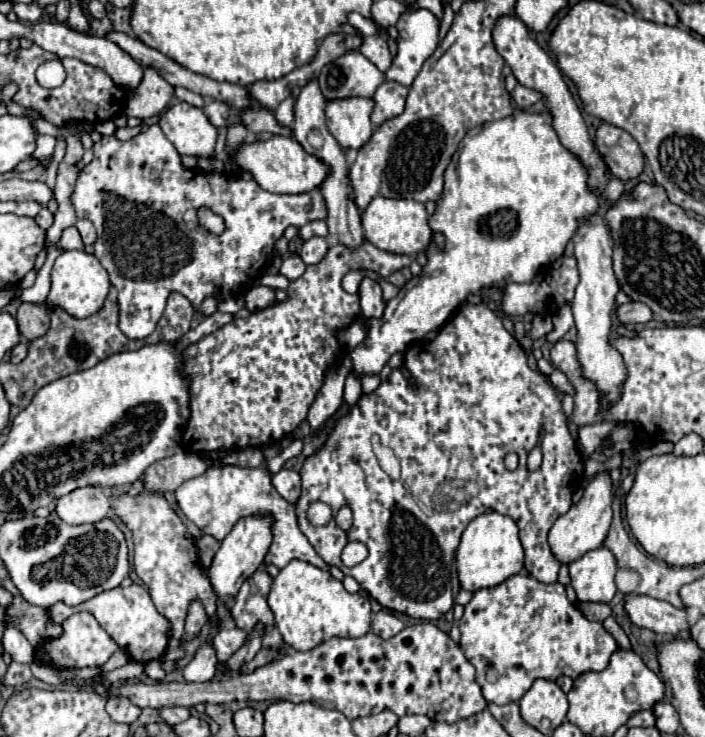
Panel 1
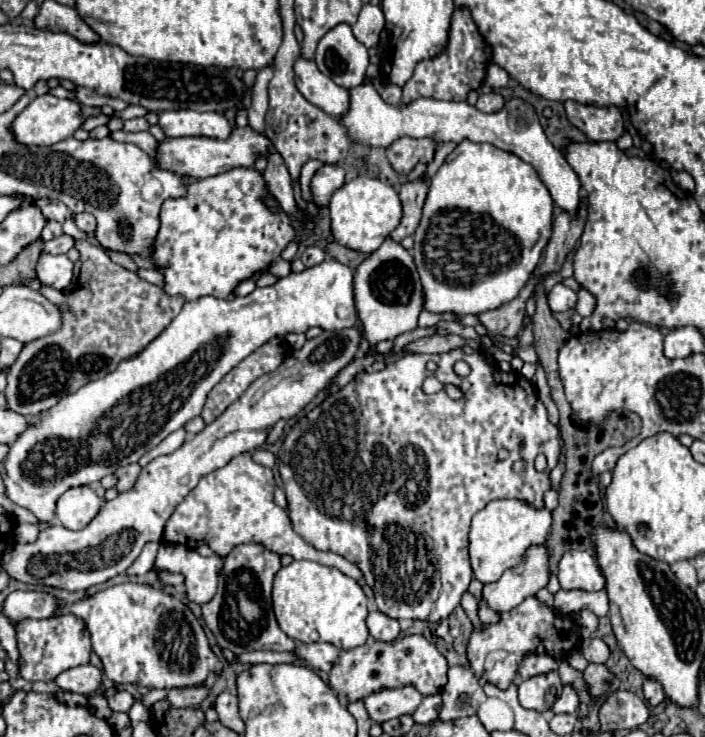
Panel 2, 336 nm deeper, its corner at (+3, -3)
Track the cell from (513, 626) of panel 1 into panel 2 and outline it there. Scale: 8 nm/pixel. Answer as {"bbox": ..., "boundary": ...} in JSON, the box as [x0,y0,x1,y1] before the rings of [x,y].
{"bbox":[468,596,578,688],"boundary":[[[536,596],[526,598],[520,606],[510,612],[500,614],[498,624],[490,624],[484,632],[474,630],[468,642],[468,660],[476,676],[482,676],[486,682],[496,684],[498,688],[508,688],[518,676],[518,666],[528,654],[550,654],[554,658],[572,650],[578,640],[578,626],[570,616],[560,614]]]}

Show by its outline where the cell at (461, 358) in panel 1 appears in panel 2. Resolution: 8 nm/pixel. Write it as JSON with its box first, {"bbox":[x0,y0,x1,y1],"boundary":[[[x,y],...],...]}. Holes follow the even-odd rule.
{"bbox":[278,348,562,620],"boundary":[[[456,348],[456,350],[450,350],[446,354],[404,354],[404,356],[398,356],[392,362],[388,362],[386,368],[380,370],[380,372],[360,372],[360,374],[356,374],[356,378],[348,386],[344,386],[336,394],[330,394],[322,404],[318,404],[314,410],[310,410],[304,418],[300,418],[290,428],[290,432],[284,436],[284,442],[282,442],[284,456],[280,456],[278,470],[280,470],[280,478],[284,482],[284,492],[286,492],[286,498],[288,498],[288,504],[290,504],[288,516],[292,520],[294,530],[304,538],[306,544],[314,546],[316,550],[336,552],[336,554],[344,556],[346,560],[354,562],[362,570],[362,574],[366,578],[366,584],[374,590],[374,598],[376,598],[376,604],[378,604],[380,612],[384,612],[386,616],[396,618],[396,620],[400,620],[400,618],[442,620],[460,604],[460,596],[462,596],[462,592],[468,590],[468,584],[472,580],[472,568],[470,568],[470,560],[468,560],[468,530],[470,530],[472,516],[478,510],[482,510],[490,500],[498,500],[498,498],[520,498],[520,500],[526,500],[528,504],[532,504],[534,508],[544,508],[542,494],[550,488],[548,474],[558,464],[560,448],[562,448],[560,432],[548,420],[544,404],[536,396],[534,386],[524,376],[514,374],[514,372],[496,370],[494,364],[488,360],[488,356],[484,352],[466,354],[462,348]],[[428,360],[434,360],[438,364],[438,370],[434,372],[434,376],[442,384],[456,384],[464,392],[462,400],[450,400],[444,390],[436,392],[432,396],[422,392],[422,382],[424,382],[426,376],[430,376],[430,372],[426,368]],[[456,360],[466,360],[472,366],[472,372],[466,378],[458,376],[452,370]],[[500,448],[508,450],[506,460],[498,460]],[[538,454],[544,454],[548,458],[548,468],[544,472],[536,472],[536,468],[534,468],[534,458]],[[520,458],[524,458],[526,464],[528,464],[528,470],[524,474],[516,474],[512,470],[512,464]],[[440,594],[448,594],[448,612],[446,614],[438,612],[440,610],[440,606],[438,606]]]}

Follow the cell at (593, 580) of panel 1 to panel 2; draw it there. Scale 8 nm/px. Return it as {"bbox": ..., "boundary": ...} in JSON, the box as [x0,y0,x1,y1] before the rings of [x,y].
{"bbox":[558,550,606,590],"boundary":[[[568,550],[558,562],[558,580],[564,590],[582,588],[582,590],[602,590],[606,578],[596,566],[592,550]]]}

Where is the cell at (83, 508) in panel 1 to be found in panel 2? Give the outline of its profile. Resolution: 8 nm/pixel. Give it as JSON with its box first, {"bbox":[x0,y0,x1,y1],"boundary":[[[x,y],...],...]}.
{"bbox":[56,486,102,530],"boundary":[[[90,486],[70,488],[58,500],[56,518],[70,530],[82,530],[98,514],[100,506],[102,500]]]}

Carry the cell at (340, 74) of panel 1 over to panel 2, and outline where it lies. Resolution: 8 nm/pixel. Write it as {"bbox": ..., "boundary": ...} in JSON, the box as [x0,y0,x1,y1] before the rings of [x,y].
{"bbox":[314,24,368,88],"boundary":[[[348,24],[328,30],[318,42],[314,56],[322,74],[330,76],[342,88],[354,88],[364,82],[368,68],[368,48],[358,42]]]}

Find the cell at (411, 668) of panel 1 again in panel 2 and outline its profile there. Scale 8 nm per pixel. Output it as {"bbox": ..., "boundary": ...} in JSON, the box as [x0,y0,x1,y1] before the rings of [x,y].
{"bbox":[330,636,448,702],"boundary":[[[400,636],[394,642],[366,642],[364,646],[344,650],[340,654],[338,664],[334,664],[330,672],[330,688],[348,702],[356,702],[366,698],[368,694],[382,690],[382,688],[398,688],[398,686],[416,686],[422,694],[436,694],[446,684],[448,662],[436,650],[432,642],[424,636]]]}

